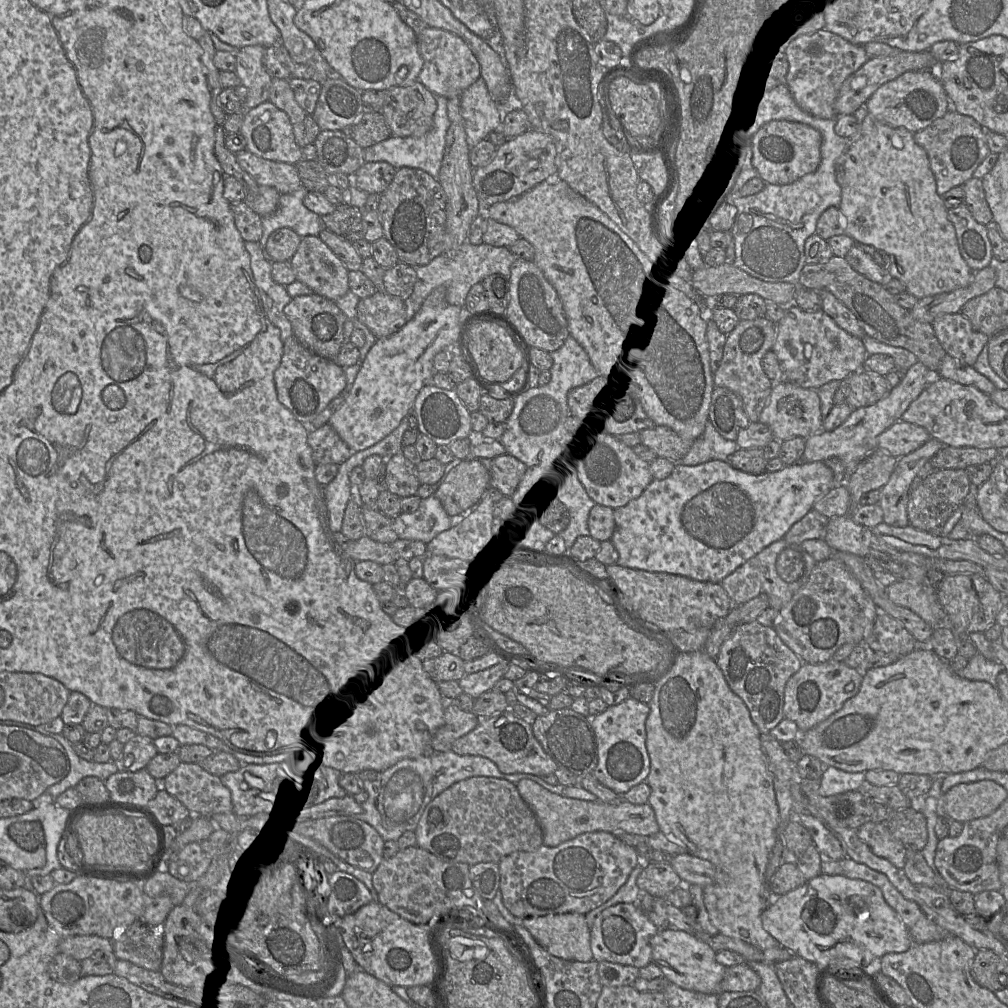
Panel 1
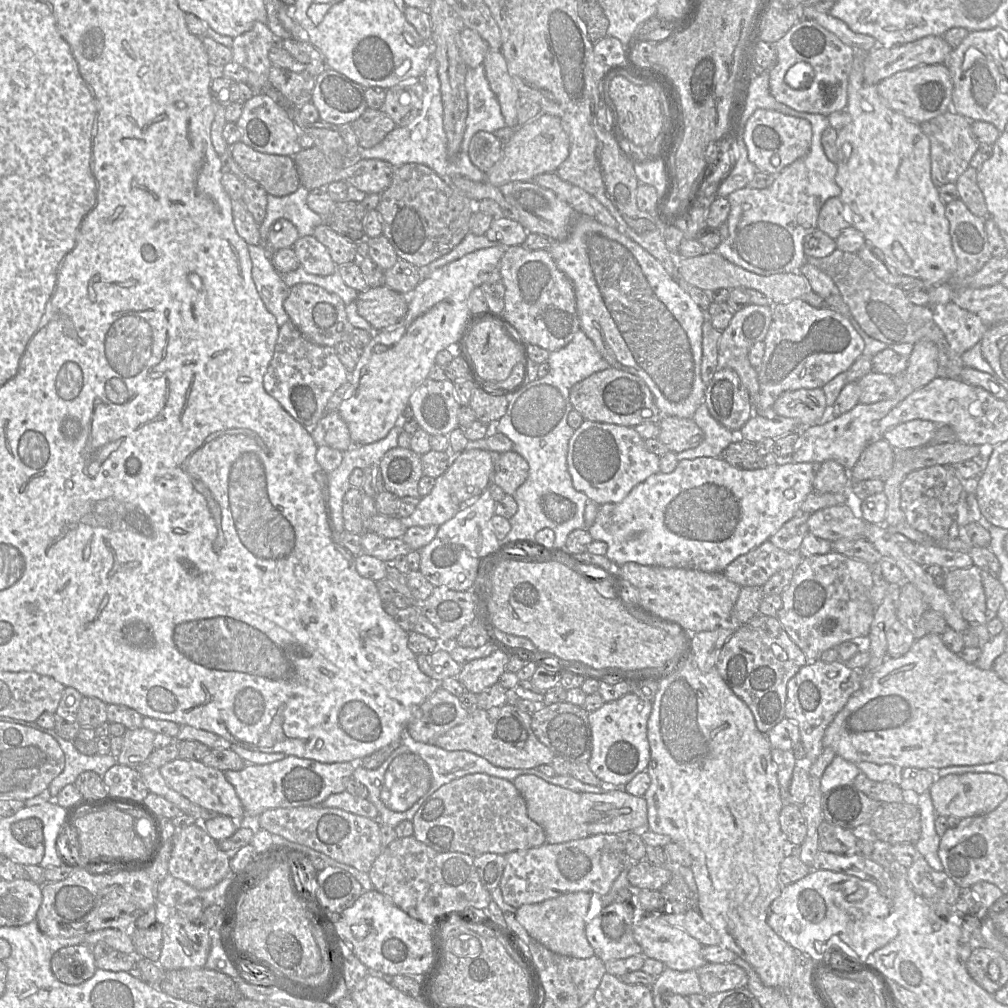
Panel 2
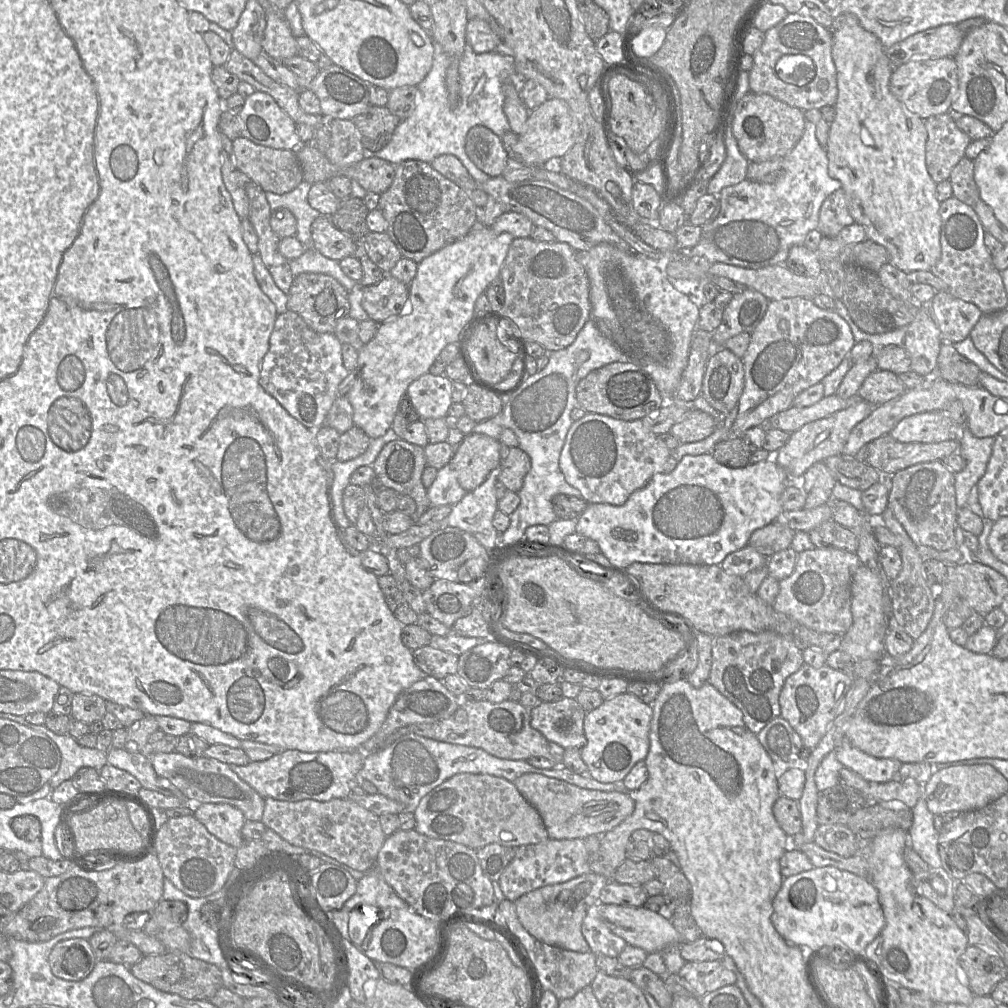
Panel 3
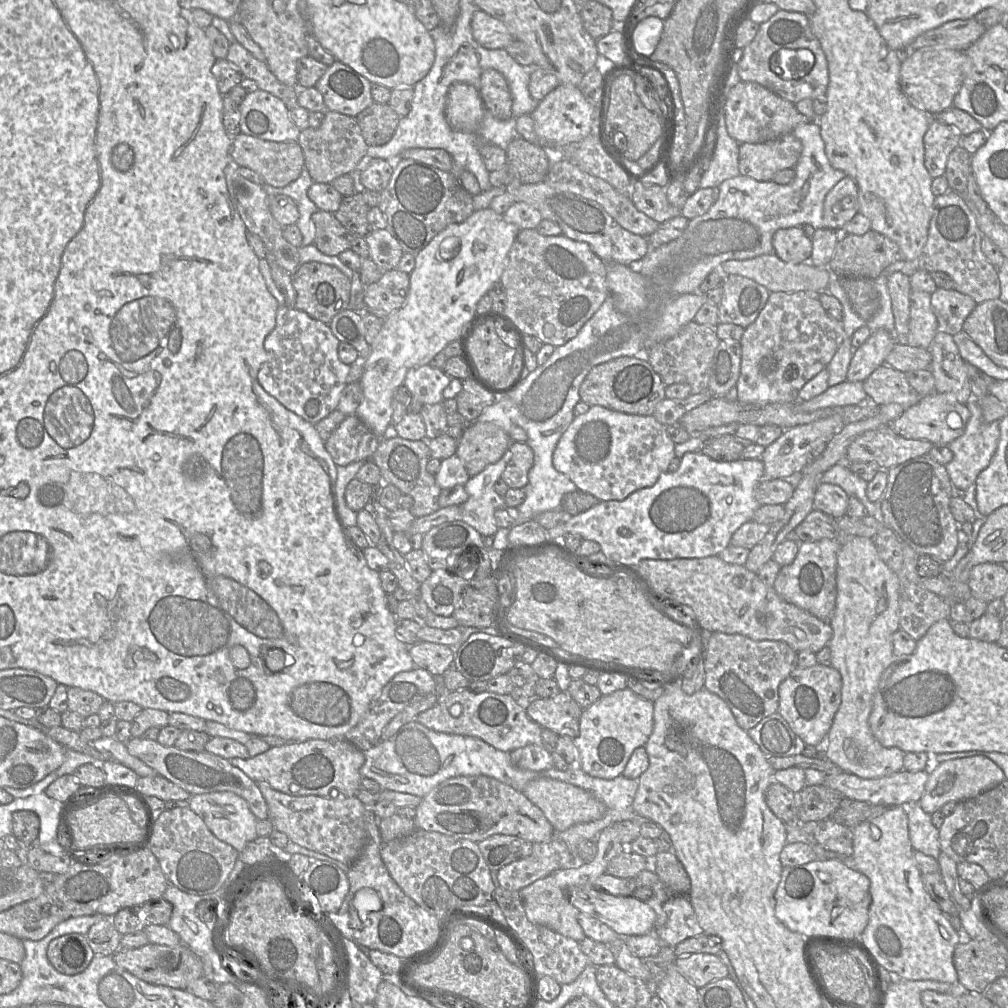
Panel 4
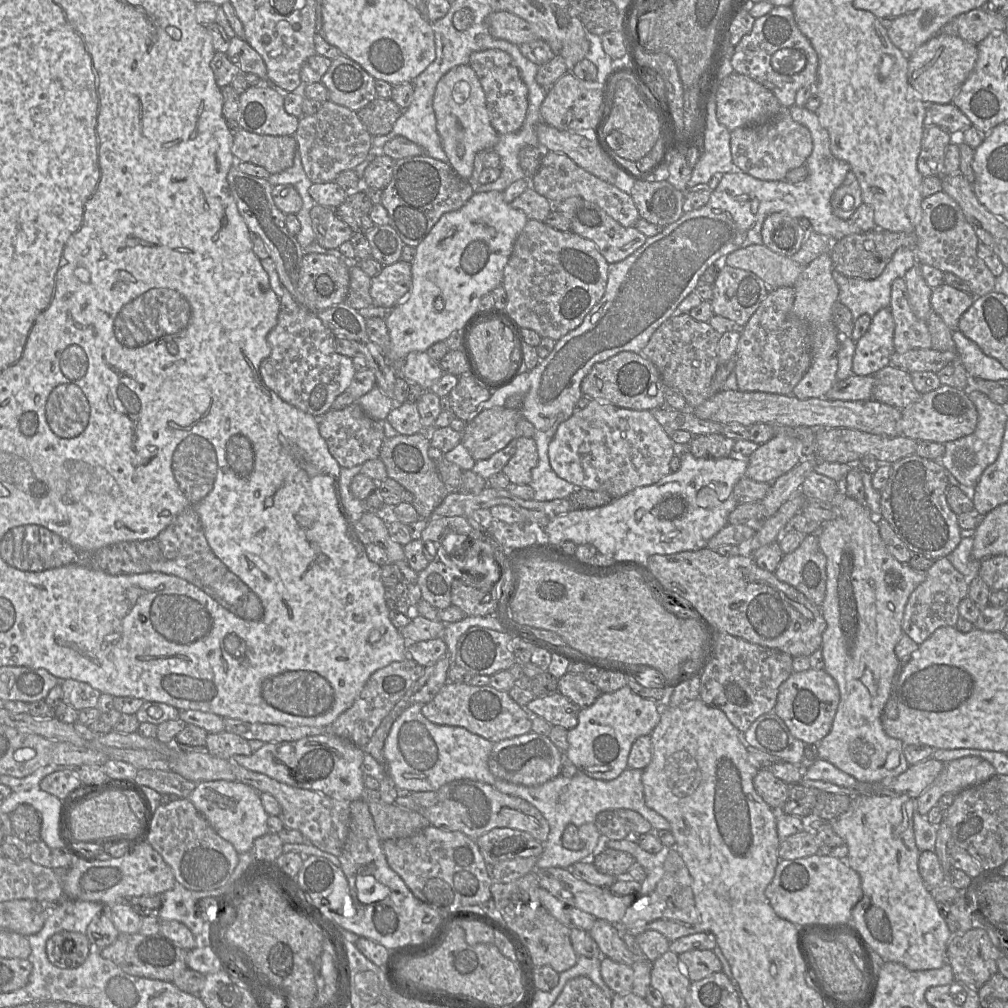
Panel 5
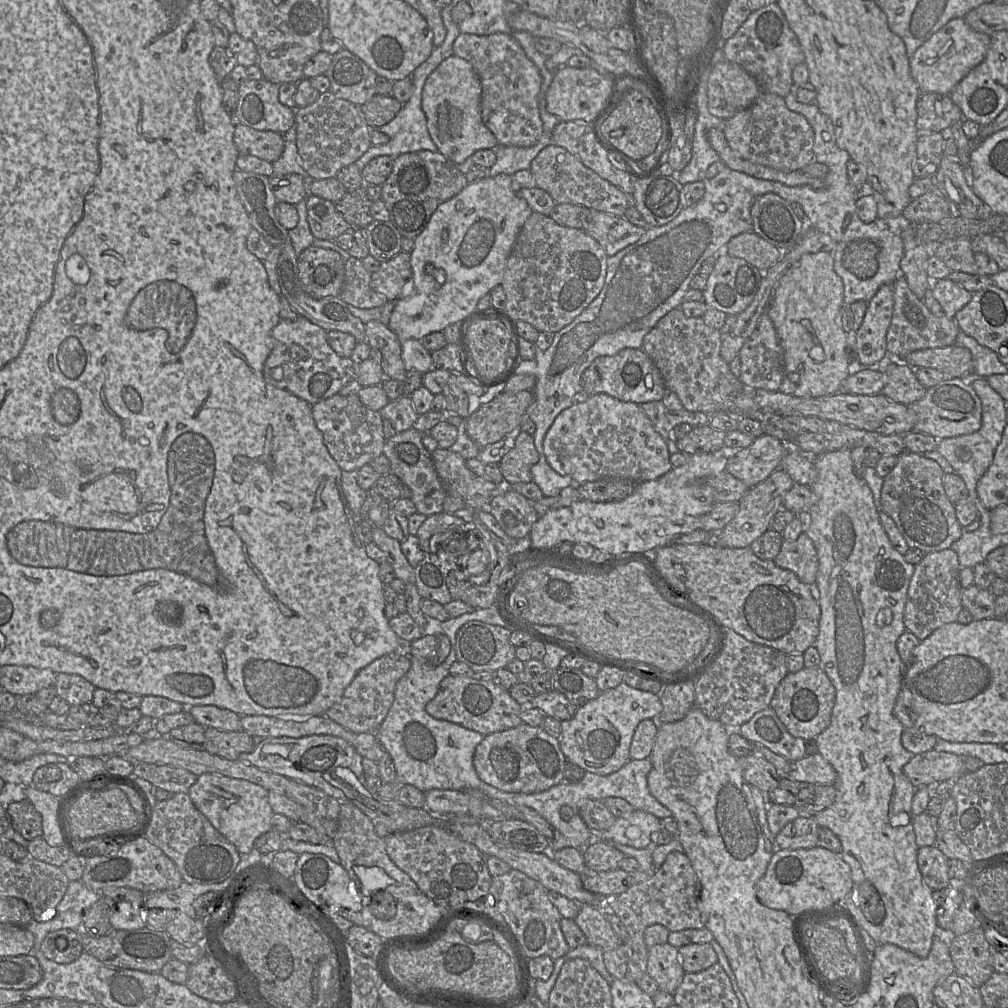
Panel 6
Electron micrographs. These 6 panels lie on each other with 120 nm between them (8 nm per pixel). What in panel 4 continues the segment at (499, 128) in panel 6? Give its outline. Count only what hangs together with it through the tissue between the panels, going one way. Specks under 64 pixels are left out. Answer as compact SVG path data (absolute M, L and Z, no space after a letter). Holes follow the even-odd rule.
M484 70L478 91L485 109L495 118L506 120L512 116L512 96L506 79L499 71Z

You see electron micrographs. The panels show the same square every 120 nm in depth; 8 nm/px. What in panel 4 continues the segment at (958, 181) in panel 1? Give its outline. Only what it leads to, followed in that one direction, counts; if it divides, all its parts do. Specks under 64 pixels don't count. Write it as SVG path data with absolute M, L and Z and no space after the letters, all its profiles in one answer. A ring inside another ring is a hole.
M935 117L931 118L924 135L924 165L932 178L945 175L948 156L962 138L954 127Z

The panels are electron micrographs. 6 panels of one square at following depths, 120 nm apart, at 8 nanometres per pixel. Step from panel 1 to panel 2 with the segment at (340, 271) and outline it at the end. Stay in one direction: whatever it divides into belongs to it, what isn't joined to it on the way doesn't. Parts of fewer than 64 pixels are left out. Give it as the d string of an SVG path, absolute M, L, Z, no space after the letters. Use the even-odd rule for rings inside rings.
M313 235L299 237L293 249L300 266L309 274L327 276L338 269L328 249Z

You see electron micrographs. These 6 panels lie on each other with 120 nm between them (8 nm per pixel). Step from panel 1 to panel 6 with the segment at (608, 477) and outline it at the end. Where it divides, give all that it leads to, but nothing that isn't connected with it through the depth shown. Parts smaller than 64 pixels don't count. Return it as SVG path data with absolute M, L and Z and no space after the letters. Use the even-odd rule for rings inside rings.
M591 394L584 402L575 402L555 418L544 438L544 453L549 465L561 475L569 475L575 484L604 477L619 477L641 483L655 480L672 469L670 453L641 407L634 402L618 400L608 394Z

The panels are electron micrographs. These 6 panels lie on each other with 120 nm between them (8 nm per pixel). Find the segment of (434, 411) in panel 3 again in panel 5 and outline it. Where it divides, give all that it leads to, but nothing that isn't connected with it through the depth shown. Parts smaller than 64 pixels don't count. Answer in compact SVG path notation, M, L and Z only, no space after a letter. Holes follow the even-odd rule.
M410 352L401 365L401 374L408 383L416 383L426 390L442 377L444 371L439 362L425 352Z

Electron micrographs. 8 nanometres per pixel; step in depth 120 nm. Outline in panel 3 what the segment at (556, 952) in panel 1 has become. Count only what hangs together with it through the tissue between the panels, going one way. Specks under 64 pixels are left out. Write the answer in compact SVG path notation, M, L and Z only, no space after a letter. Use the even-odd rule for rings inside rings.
M588 872L563 883L532 890L514 902L518 919L532 936L542 942L575 952L588 952L590 947L581 931L582 922L588 909L599 902L600 893L609 880L613 879Z

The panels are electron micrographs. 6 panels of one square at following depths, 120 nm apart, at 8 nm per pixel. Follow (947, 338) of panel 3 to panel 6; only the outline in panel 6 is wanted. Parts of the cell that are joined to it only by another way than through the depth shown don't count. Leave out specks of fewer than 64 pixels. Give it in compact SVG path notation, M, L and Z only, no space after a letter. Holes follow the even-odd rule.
M949 278L933 281L931 289L944 314L952 319L959 310L969 303L972 297L972 293Z

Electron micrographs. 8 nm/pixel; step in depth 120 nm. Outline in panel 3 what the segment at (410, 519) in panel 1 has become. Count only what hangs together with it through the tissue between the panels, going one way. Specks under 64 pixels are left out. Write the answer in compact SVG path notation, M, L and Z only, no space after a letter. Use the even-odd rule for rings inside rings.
M449 463L438 470L436 479L427 489L430 507L455 505L466 493L467 491L459 484L456 473Z

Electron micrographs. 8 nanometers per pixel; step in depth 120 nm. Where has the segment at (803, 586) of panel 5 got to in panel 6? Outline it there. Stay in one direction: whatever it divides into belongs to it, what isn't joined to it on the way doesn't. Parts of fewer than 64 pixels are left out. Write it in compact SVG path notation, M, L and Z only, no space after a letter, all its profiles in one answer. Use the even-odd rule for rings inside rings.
M804 532L795 541L783 541L775 558L777 566L794 572L799 580L815 587L818 556L813 541Z

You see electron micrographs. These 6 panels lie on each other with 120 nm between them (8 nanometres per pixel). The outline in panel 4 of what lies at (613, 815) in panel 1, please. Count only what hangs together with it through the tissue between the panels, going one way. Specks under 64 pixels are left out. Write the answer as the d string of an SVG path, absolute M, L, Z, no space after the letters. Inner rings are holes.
M539 777L528 782L523 794L542 810L555 832L565 831L576 824L598 820L606 813L605 804L592 792L547 777Z

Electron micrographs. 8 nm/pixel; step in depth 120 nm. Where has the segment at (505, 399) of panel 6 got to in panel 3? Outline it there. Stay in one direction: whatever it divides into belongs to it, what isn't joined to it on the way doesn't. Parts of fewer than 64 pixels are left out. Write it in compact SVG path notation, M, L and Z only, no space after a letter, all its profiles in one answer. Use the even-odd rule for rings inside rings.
M481 433L465 435L455 447L450 466L467 492L481 485L490 472L501 465L500 441Z

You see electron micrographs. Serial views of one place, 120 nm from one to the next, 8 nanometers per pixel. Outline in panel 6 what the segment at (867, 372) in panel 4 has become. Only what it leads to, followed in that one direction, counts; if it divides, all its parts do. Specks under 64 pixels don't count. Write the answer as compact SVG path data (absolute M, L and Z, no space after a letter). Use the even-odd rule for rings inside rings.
M885 284L879 288L867 304L863 322L856 332L856 344L852 352L852 360L857 360L863 367L876 365L887 355L886 335L892 319L894 305L893 293L893 284Z

